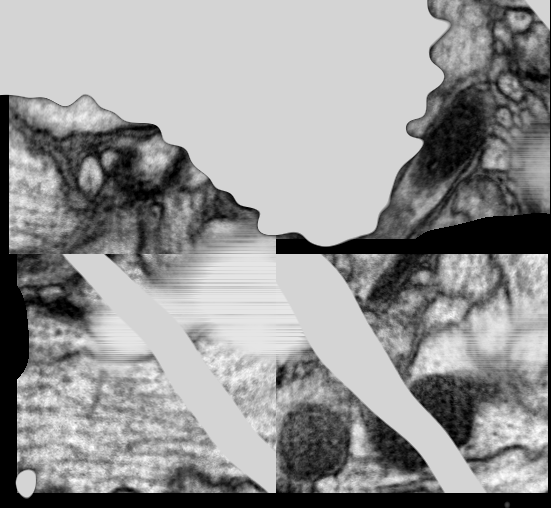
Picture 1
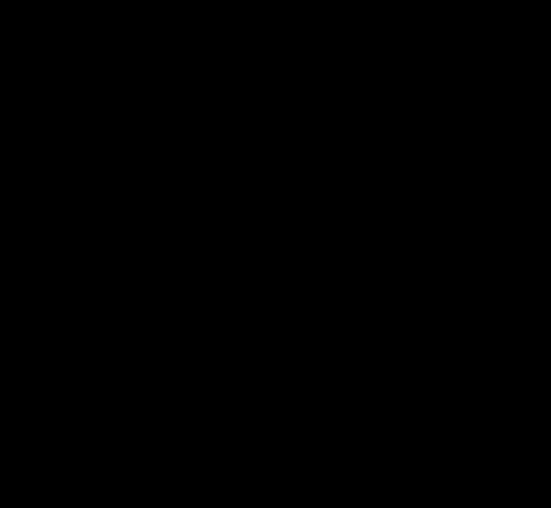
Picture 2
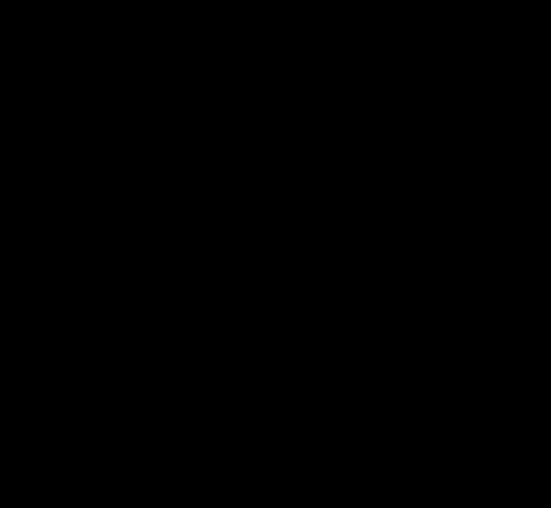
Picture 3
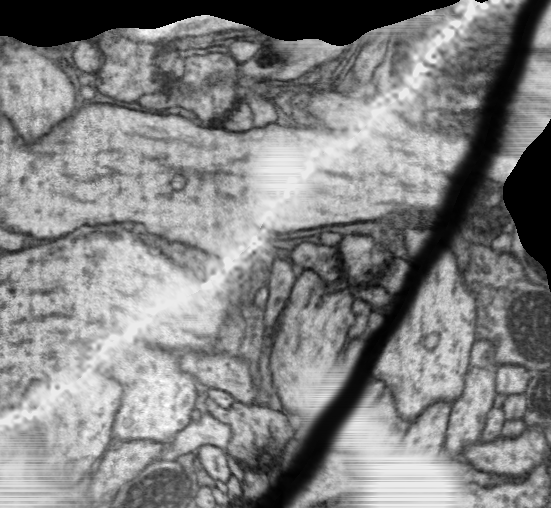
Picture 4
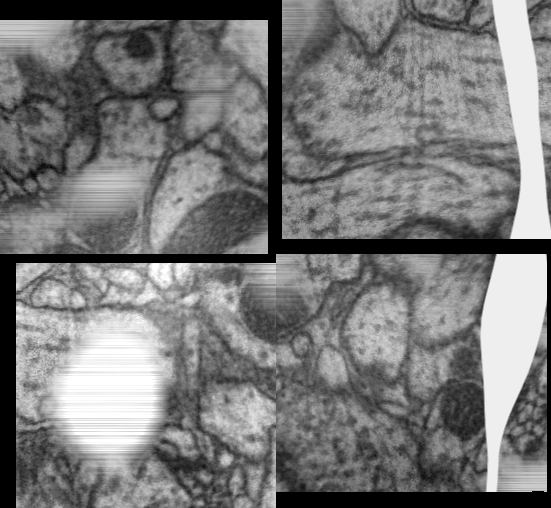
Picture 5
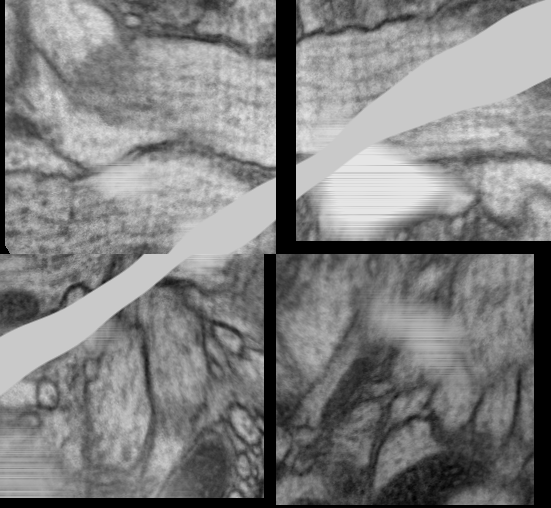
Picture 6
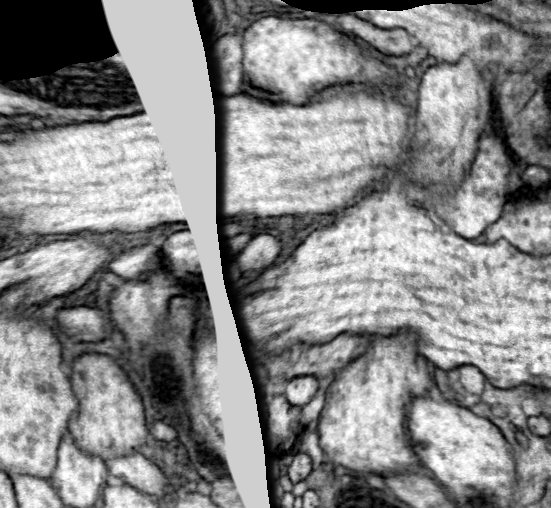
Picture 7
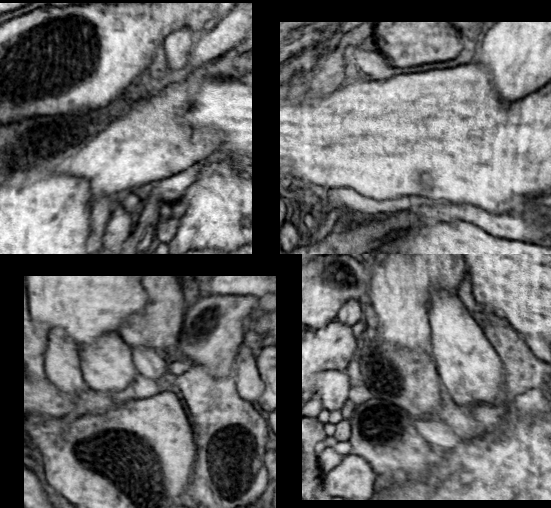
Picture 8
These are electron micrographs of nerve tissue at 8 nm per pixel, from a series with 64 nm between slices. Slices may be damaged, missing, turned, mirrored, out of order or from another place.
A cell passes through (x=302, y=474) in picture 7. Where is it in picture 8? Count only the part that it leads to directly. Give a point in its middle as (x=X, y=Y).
(x=331, y=387)

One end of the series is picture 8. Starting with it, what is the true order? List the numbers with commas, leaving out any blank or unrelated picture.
8, 5, 4, 6, 1, 7

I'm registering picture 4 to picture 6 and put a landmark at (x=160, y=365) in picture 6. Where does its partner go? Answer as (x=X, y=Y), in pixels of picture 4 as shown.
(x=133, y=415)

